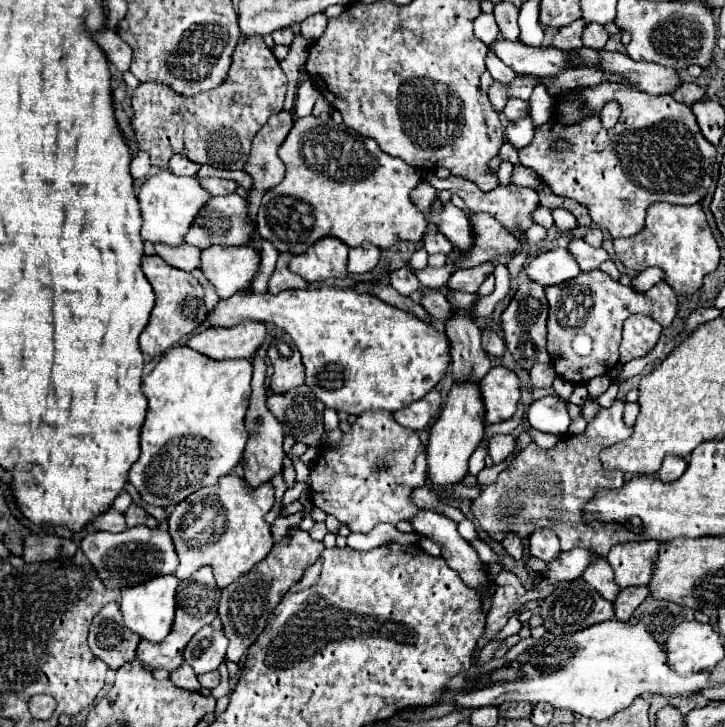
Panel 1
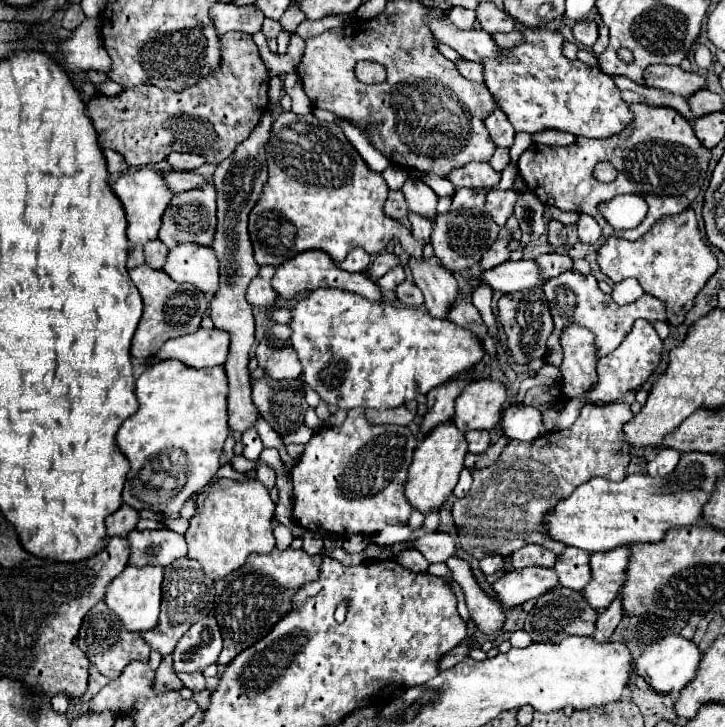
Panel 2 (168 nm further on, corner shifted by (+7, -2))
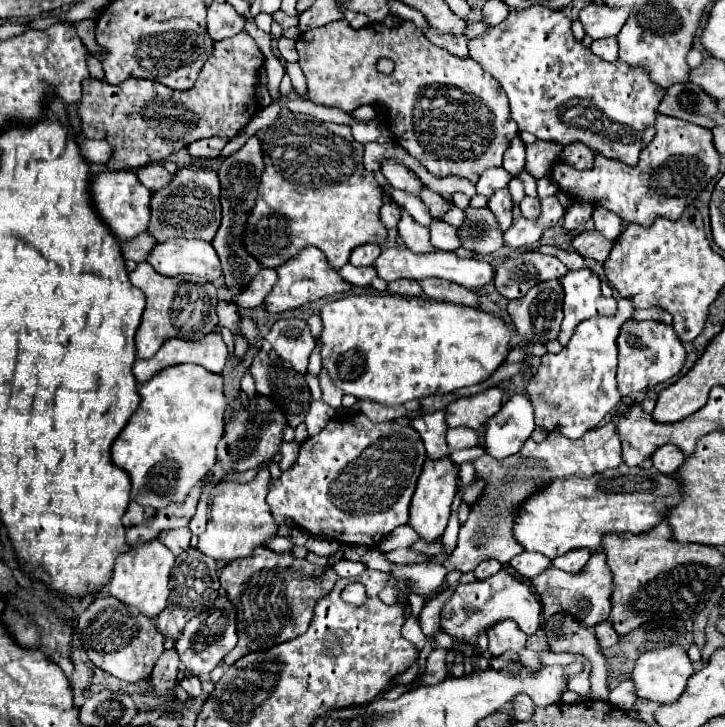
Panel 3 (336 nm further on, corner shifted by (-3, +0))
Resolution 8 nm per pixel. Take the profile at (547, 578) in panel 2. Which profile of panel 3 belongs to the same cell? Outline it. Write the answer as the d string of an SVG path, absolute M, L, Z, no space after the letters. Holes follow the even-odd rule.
M500 570L494 576L486 578L484 582L460 584L452 592L448 602L442 606L440 630L454 638L454 642L456 642L454 652L456 654L464 654L460 644L476 646L480 634L486 634L490 626L496 626L498 622L504 622L508 618L514 620L518 624L518 628L522 628L528 636L536 634L536 630L540 628L540 610L542 610L540 602L536 598L536 594L532 592L530 584L510 576L504 570Z

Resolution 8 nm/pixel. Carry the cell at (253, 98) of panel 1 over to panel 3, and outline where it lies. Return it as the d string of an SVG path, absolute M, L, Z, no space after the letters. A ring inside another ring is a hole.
M240 32L232 38L214 42L214 50L208 62L204 64L196 80L196 86L186 92L172 90L154 80L130 78L130 80L124 80L112 86L104 80L86 78L86 82L82 82L82 98L78 100L78 106L76 106L78 116L80 116L80 136L94 138L94 140L106 140L112 146L112 156L106 162L110 170L136 170L152 162L162 162L170 154L178 152L180 148L200 138L220 136L220 138L230 140L240 132L240 128L244 128L250 122L250 118L258 110L258 104L256 104L256 80L258 78L256 76L258 76L262 60L264 56L260 48L256 46L256 42L252 40L252 36L248 32Z

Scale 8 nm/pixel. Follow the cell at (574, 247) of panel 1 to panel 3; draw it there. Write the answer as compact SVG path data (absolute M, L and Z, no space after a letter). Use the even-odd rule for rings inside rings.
M520 252L508 256L494 268L494 286L500 296L508 300L522 298L530 286L550 278L562 278L568 268L554 256L546 256L540 252Z

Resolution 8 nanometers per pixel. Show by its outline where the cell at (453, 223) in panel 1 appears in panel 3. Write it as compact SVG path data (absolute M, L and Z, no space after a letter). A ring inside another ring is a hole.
M384 158L382 166L380 166L380 172L386 176L386 180L394 188L400 188L400 190L406 190L406 192L412 192L412 194L418 194L420 188L422 188L420 178L410 168L406 168L404 164L400 164L396 160Z

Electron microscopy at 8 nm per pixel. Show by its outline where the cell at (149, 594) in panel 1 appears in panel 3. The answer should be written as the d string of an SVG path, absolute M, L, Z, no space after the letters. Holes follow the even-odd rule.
M158 538L138 548L130 548L128 552L122 552L114 566L114 574L112 574L110 588L108 588L110 594L124 604L136 606L148 618L156 618L166 608L168 580L170 580L170 570L174 566L174 558L176 556L166 546L162 546Z

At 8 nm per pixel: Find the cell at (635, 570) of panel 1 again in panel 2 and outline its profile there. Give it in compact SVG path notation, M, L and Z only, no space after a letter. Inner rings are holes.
M628 546L608 552L594 552L590 556L592 582L582 590L592 608L602 612L620 592L628 570Z

